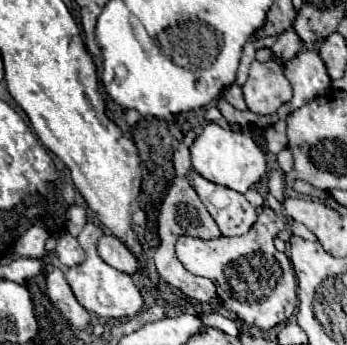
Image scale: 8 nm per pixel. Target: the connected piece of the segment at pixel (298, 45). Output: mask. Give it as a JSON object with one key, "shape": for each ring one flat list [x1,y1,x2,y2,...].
{"shape":[[290,28,290,30,286,30,284,34,280,34,278,36,278,40,270,46,272,48,272,52,282,60,282,62,288,62,288,60,292,60,300,50,302,50,302,40,300,40,300,36]]}

